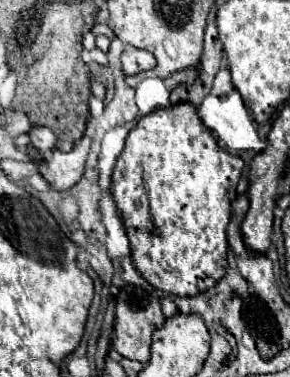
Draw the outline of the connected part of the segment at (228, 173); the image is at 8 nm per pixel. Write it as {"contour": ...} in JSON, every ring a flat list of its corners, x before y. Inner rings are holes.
{"contour":[[190,103,144,115,116,159,110,193,130,239,136,271,164,293,192,297,226,273,226,225,244,161,220,149],[144,193,150,207,144,207]]}

